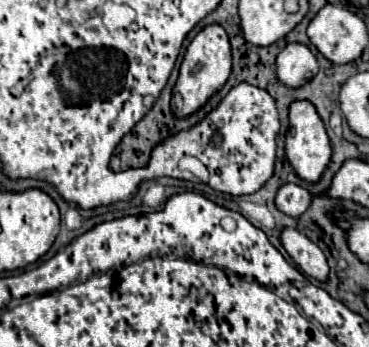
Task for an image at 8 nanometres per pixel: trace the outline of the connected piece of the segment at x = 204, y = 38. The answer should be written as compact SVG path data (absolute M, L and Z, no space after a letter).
M207 25L203 31L197 33L197 37L187 47L185 59L179 69L179 79L173 89L173 97L181 99L181 107L171 107L173 115L183 119L199 111L209 101L209 97L215 95L225 85L229 75L231 75L231 45L227 41L227 33L223 33L219 25Z

